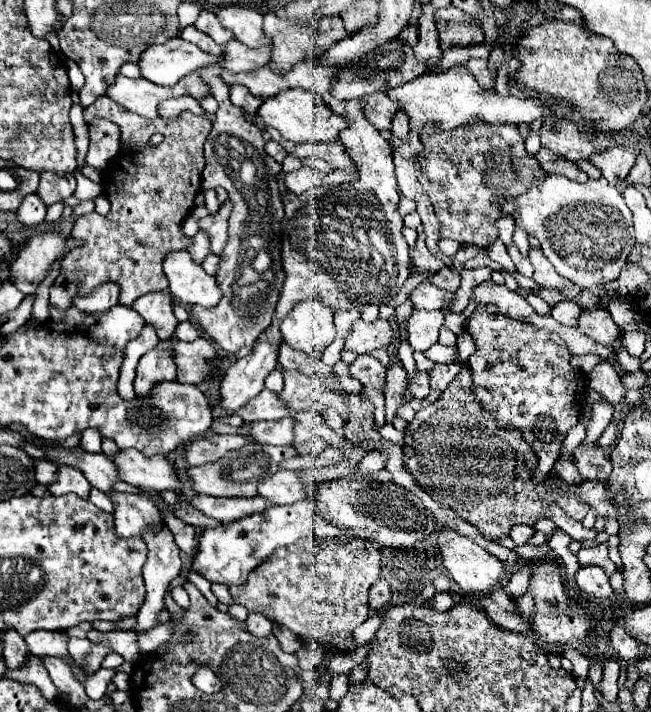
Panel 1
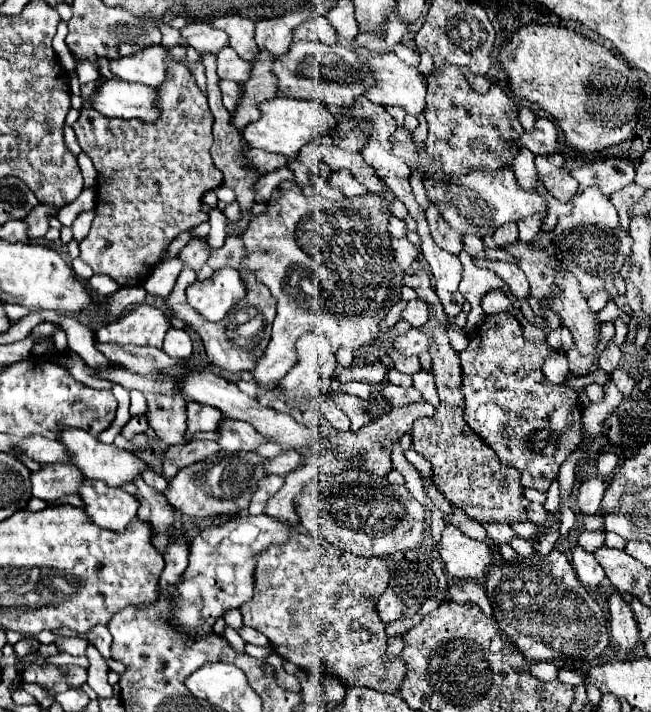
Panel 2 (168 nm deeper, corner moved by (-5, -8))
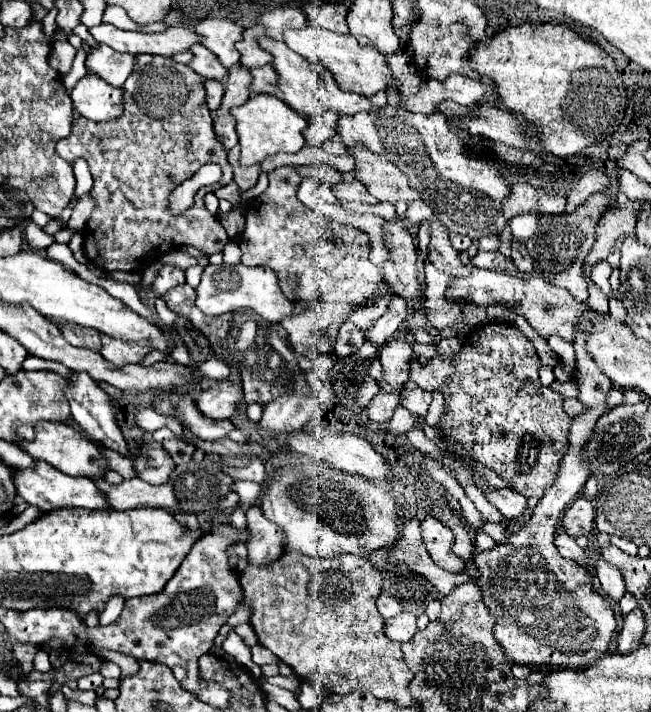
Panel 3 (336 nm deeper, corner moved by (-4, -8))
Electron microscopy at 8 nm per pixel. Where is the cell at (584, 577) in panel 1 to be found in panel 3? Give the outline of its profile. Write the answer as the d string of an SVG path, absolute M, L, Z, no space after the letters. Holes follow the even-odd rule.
M560 530L554 538L554 544L558 548L558 552L564 556L564 558L570 558L570 560L576 560L580 564L584 564L584 558L586 558L586 552L576 544L576 540L572 536L568 536L564 530Z

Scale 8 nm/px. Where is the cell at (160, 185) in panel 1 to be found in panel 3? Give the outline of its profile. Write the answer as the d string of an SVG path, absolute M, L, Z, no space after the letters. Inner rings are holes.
M138 54L138 72L134 72L134 76L126 80L124 92L126 92L124 116L110 122L94 122L88 118L80 118L78 122L72 124L70 136L58 142L58 154L70 162L76 158L86 158L94 178L92 196L96 200L96 208L86 228L82 230L84 252L90 264L104 268L106 272L116 272L116 270L138 272L140 260L142 266L146 266L184 244L200 248L202 254L206 256L220 252L226 246L228 236L226 230L220 226L218 218L204 208L202 198L204 194L216 192L220 186L232 182L232 168L226 160L226 150L222 148L212 128L212 114L206 104L206 90L202 76L198 76L192 68L174 62L172 58ZM206 162L216 162L222 166L222 180L212 186L202 186L194 196L194 206L190 206L180 216L174 216L170 212L170 200L168 200L172 190L180 186L184 180L192 178L192 174Z

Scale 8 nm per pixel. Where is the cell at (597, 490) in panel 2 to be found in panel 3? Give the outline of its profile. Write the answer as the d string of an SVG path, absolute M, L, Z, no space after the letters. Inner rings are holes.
M578 496L574 500L574 504L570 506L570 510L564 512L562 516L562 526L564 530L574 538L574 536L588 536L594 528L594 516L596 516L596 510L594 510L594 504L584 498L584 496Z

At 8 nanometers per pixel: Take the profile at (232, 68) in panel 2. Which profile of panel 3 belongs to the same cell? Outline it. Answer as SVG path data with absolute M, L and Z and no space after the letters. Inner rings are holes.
M196 44L194 48L190 48L190 52L194 54L194 60L190 62L190 68L194 72L198 72L204 78L212 78L212 80L224 80L228 76L228 70L220 64L218 56L214 56L214 52L210 52L208 48L204 48L202 44Z

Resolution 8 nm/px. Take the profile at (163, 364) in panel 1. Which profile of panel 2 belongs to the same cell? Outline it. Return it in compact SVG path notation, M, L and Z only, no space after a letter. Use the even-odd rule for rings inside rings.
M175 392L173 396L149 396L147 420L155 434L165 444L185 444L183 436L187 430L185 398Z

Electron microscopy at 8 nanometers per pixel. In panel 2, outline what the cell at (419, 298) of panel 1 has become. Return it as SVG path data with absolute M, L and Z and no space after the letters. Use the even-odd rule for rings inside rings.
M411 300L407 304L407 308L401 312L401 320L409 322L415 328L423 326L429 320L429 308L427 308L427 304L421 302L421 300Z

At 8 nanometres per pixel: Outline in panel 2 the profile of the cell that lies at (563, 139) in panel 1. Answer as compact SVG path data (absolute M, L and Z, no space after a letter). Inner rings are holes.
M537 118L531 132L523 132L517 140L513 140L517 146L527 146L537 156L549 156L559 154L557 146L557 130L555 124L549 118Z

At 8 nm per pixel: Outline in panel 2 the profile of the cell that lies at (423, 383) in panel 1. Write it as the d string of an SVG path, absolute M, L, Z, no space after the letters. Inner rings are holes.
M387 384L387 386L381 390L381 394L383 394L385 400L389 400L391 408L399 408L399 406L407 406L407 404L413 404L413 402L423 400L423 398L421 398L421 392L415 390L413 386L401 388L401 386Z

